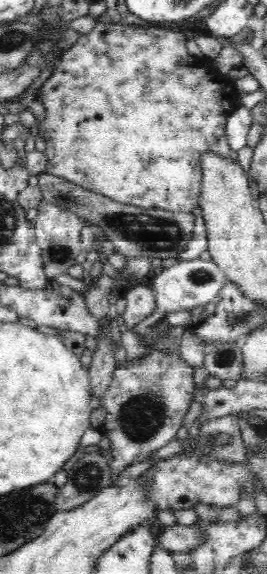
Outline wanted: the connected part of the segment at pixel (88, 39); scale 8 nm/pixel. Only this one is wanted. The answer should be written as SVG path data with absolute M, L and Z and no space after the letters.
M97 22L88 34L79 34L79 37L70 49L61 56L56 69L43 86L37 92L37 98L46 107L47 148L45 154L48 157L46 174L58 176L68 180L85 190L101 193L116 202L131 204L148 209L160 209L170 212L192 213L198 207L201 196L202 158L204 155L216 155L222 159L229 158L230 146L225 133L227 118L238 108L238 91L234 87L234 81L228 75L222 75L214 67L206 66L210 58L205 56L192 56L186 52L186 36L174 30L162 30L162 28L138 28L139 25L112 24Z

